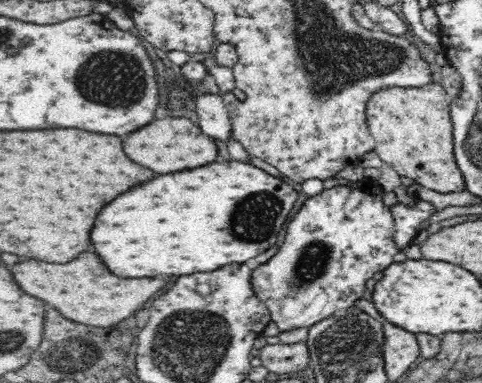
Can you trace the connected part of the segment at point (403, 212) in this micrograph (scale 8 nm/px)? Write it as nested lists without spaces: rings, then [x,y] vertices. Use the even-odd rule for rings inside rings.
[[[415,199],[414,207],[407,206],[402,201],[391,206],[391,215],[395,224],[394,242],[400,251],[411,245],[422,230],[422,222],[434,214],[436,214],[434,206],[421,199]]]

